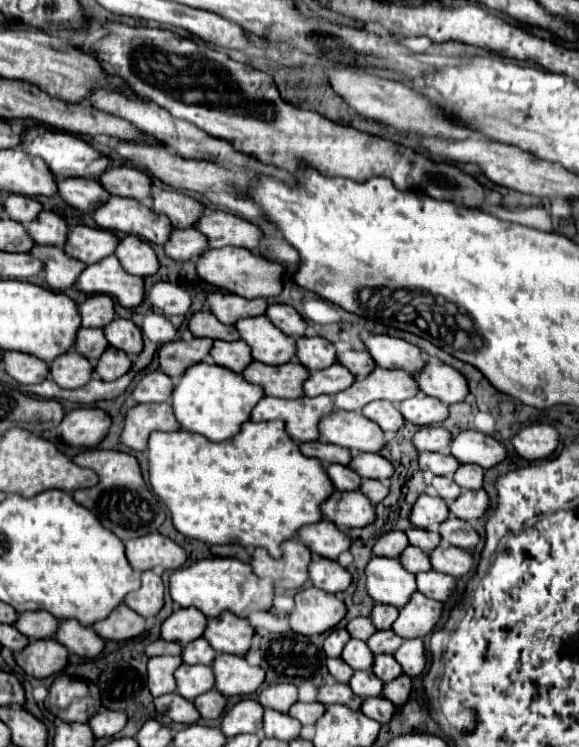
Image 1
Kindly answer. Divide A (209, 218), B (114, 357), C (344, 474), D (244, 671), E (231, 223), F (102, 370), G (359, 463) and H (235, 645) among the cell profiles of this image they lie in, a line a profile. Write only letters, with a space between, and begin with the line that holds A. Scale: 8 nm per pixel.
A E
B F
C
D
G
H

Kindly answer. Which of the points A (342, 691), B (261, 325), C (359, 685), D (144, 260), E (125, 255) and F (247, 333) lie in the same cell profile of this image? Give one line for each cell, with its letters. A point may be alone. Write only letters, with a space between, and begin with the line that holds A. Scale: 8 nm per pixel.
A
B F
C
D E

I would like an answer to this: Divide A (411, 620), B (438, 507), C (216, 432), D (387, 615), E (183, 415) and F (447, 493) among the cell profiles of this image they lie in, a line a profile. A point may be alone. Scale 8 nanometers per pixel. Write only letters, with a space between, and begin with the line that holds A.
A
B
C E
D
F

